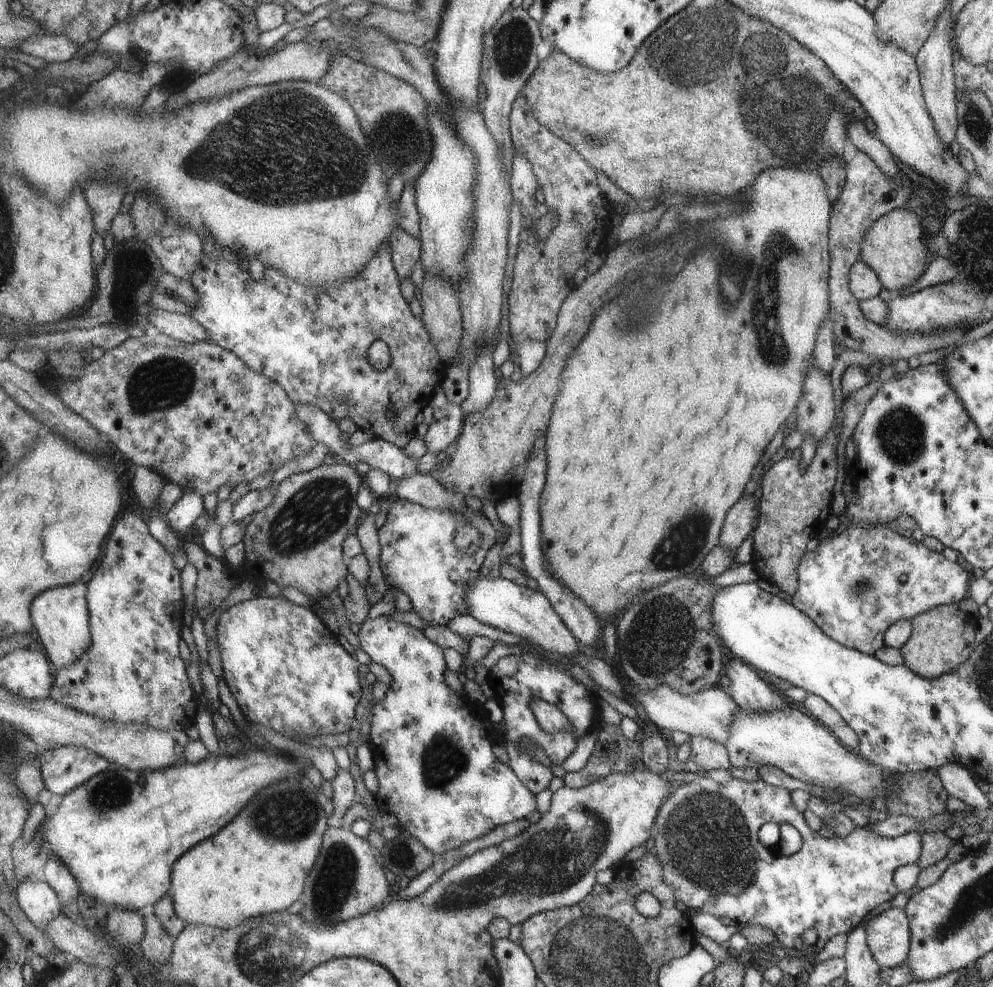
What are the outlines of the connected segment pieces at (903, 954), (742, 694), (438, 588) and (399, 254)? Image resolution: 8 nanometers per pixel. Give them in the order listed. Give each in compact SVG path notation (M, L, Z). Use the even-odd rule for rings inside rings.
M887 908L865 924L867 946L879 968L901 966L909 956L909 916L901 908Z
M729 656L729 660L725 662L725 676L729 678L729 686L725 692L735 700L737 708L751 712L767 712L779 710L787 704L781 694L771 692L771 688L759 676L757 668L747 666L733 656Z
M393 498L393 504L387 510L389 520L379 530L381 544L383 544L383 572L387 574L387 582L405 592L413 604L413 610L417 610L431 626L449 626L457 616L467 614L465 594L467 594L467 582L479 578L479 570L483 566L483 560L491 546L497 542L497 532L493 524L485 518L485 514L477 514L473 518L473 526L477 526L481 534L481 546L475 554L461 552L453 538L459 528L459 522L465 522L469 518L451 512L451 510L429 510L421 508L421 504Z
M397 226L391 234L391 246L395 250L395 266L401 278L409 278L415 264L423 258L423 240Z

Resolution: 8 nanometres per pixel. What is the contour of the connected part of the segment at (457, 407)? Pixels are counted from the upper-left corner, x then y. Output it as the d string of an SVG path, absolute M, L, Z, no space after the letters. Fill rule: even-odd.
M443 388L435 394L431 408L433 408L435 418L429 424L425 440L427 440L429 452L439 452L439 450L445 452L463 434L463 428L467 422L467 412L461 404L451 402Z

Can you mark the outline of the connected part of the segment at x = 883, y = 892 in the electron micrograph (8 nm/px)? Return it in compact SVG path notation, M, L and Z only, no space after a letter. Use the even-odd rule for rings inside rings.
M699 774L697 778L693 780L687 780L683 784L677 784L677 788L671 792L671 796L667 796L667 800L663 802L663 806L659 808L657 816L655 816L655 824L653 824L653 834L651 834L653 842L651 842L651 848L655 850L655 856L659 860L659 864L663 866L663 882L675 892L675 900L683 902L687 906L687 910L693 910L695 914L709 914L709 916L715 916L715 918L729 918L729 920L735 920L735 924L739 926L763 926L763 928L769 928L771 932L775 932L775 944L781 946L783 950L789 950L793 956L797 958L811 958L811 956L817 956L823 948L825 948L825 942L829 942L833 936L839 936L839 934L847 934L851 928L863 924L863 916L873 910L875 906L883 904L883 902L895 902L895 896L901 892L895 884L895 872L897 868L901 866L911 866L919 860L921 856L921 834L919 832L907 832L903 836L897 836L897 838L881 838L881 836L875 836L871 830L867 828L855 828L851 834L847 836L837 836L837 838L831 838L831 840L825 840L825 838L819 838L805 822L803 814L797 812L791 804L791 798L789 798L789 790L781 790L781 788L773 788L769 786L767 782L763 780L757 780L757 782L741 782L741 780L729 780L725 784L719 784L715 780L711 780L709 776L705 774ZM765 822L775 822L777 826L781 824L791 824L799 834L801 834L801 848L791 854L791 856L781 856L781 852L777 848L765 848L763 844L759 844L757 840L757 830L761 824ZM807 928L813 928L817 930L819 938L817 942L809 948L809 946L803 946L799 936L803 930Z

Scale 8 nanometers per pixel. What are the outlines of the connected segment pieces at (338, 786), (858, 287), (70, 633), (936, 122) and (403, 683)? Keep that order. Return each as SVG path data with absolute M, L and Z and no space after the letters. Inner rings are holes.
M343 770L333 780L333 812L329 816L331 828L343 828L343 816L347 808L355 802L355 778L349 770Z
M857 260L851 268L849 268L849 290L851 294L857 298L857 302L865 302L871 298L877 298L879 290L883 288L877 272L873 268L869 268L865 262Z
M85 580L43 592L41 596L35 598L31 614L35 620L35 636L43 640L43 646L47 648L47 654L51 656L55 668L67 668L91 646L93 640L91 608L89 608Z
M949 6L945 8L943 16L937 22L935 32L929 36L929 40L923 44L923 48L915 54L915 60L919 62L919 72L921 72L921 82L923 82L923 96L927 98L927 112L931 114L935 132L939 140L943 142L945 150L951 148L951 142L955 142L957 136L957 86L955 86L955 74L953 74L953 60L951 60L951 46L949 46L949 36L947 30L951 26L951 10Z
M381 616L381 618L369 618L361 624L361 632L357 634L359 636L359 642L361 642L361 650L377 664L381 664L391 676L393 676L393 682L389 684L389 694L385 696L383 702L373 702L373 718L371 718L371 734L369 734L369 746L373 748L373 770L377 774L377 780L379 780L379 792L375 792L375 800L377 800L377 808L379 812L391 812L399 818L401 822L401 828L403 832L407 832L409 836L415 836L419 840L423 840L423 844L433 850L437 856L445 854L445 852L451 852L455 848L461 848L463 844L467 842L473 842L473 840L479 840L483 838L485 834L493 832L497 826L507 826L507 824L513 824L513 822L519 822L519 820L525 820L531 812L537 810L537 800L535 800L535 792L531 792L531 788L515 774L515 770L509 766L509 764L503 764L497 756L495 756L495 746L493 742L489 740L489 730L491 730L491 724L485 720L485 716L475 716L475 704L471 700L461 700L459 696L455 696L455 692L451 690L451 686L445 682L445 672L449 670L449 664L445 660L445 650L441 646L437 646L433 640L427 638L427 634L415 626L409 626L409 624L403 624L399 622L397 618L393 616Z

